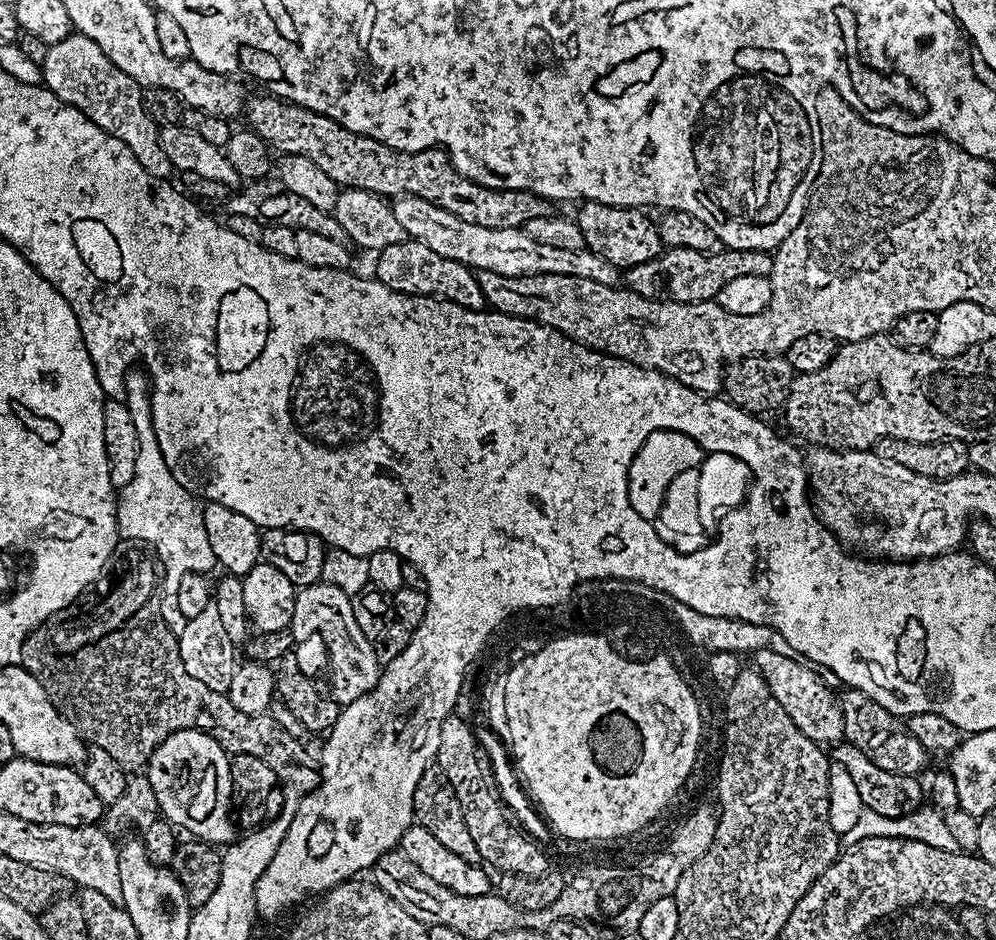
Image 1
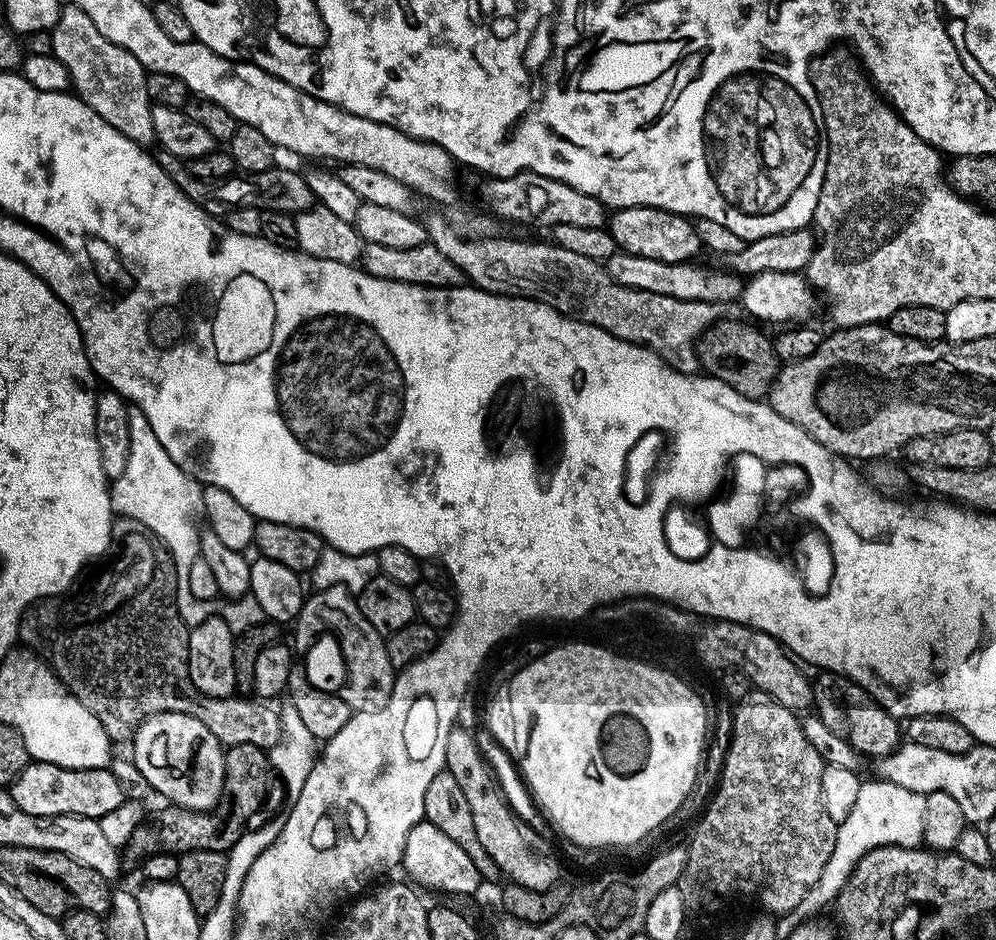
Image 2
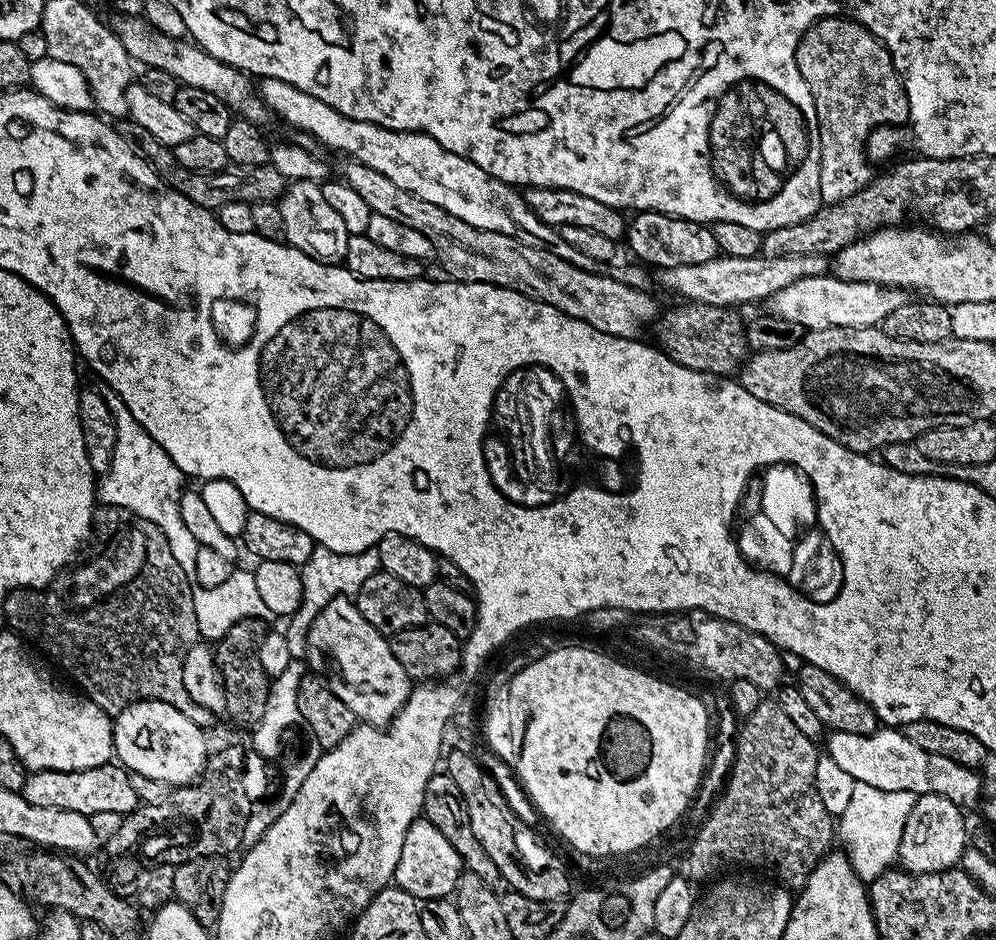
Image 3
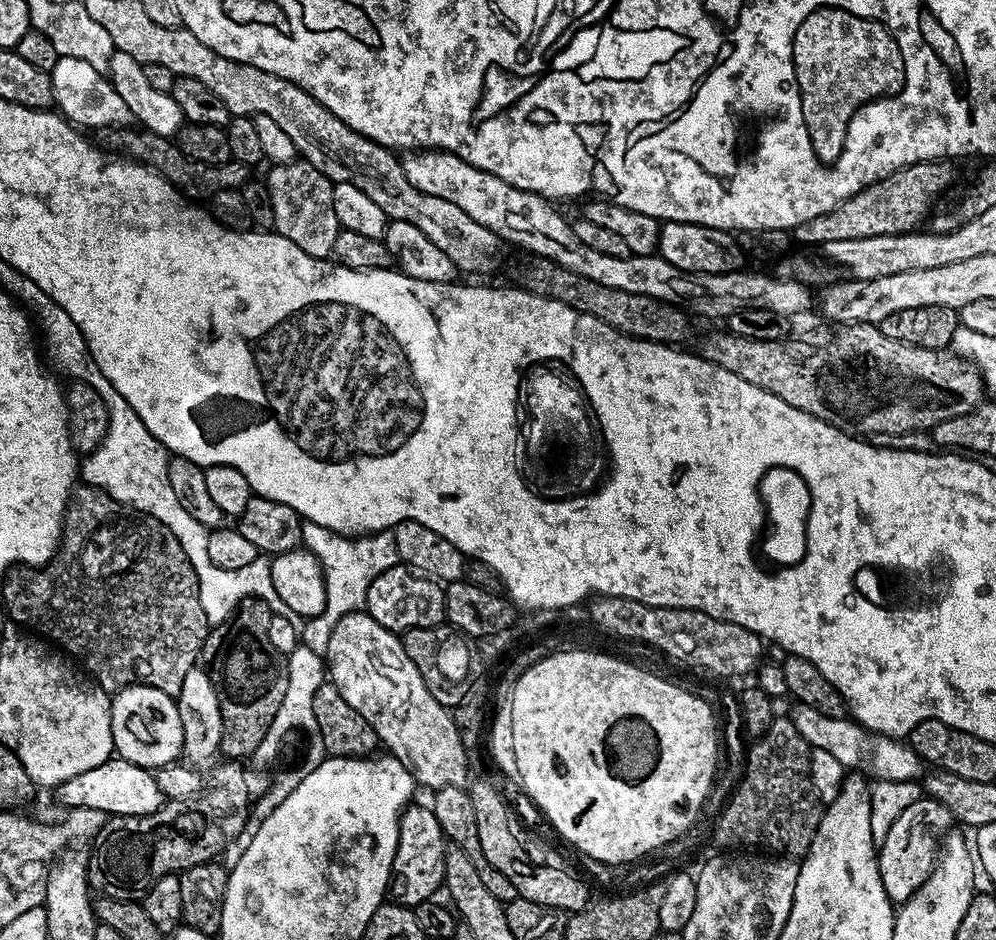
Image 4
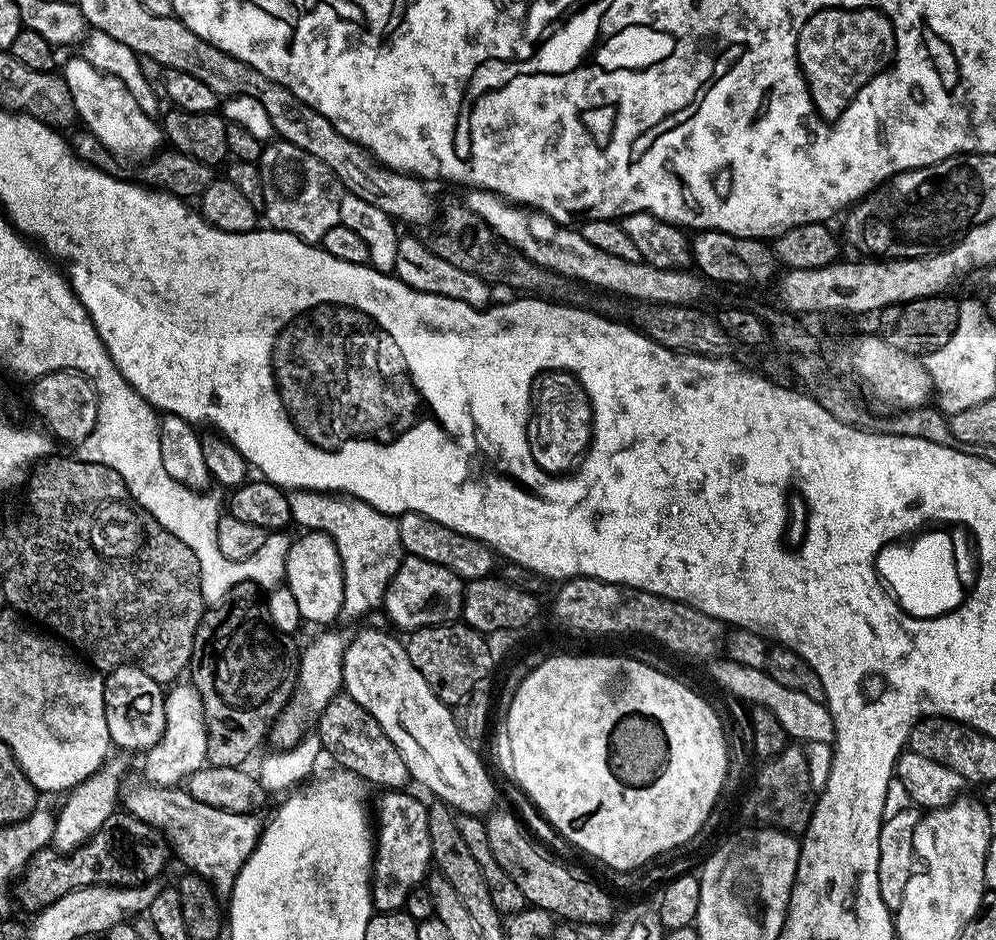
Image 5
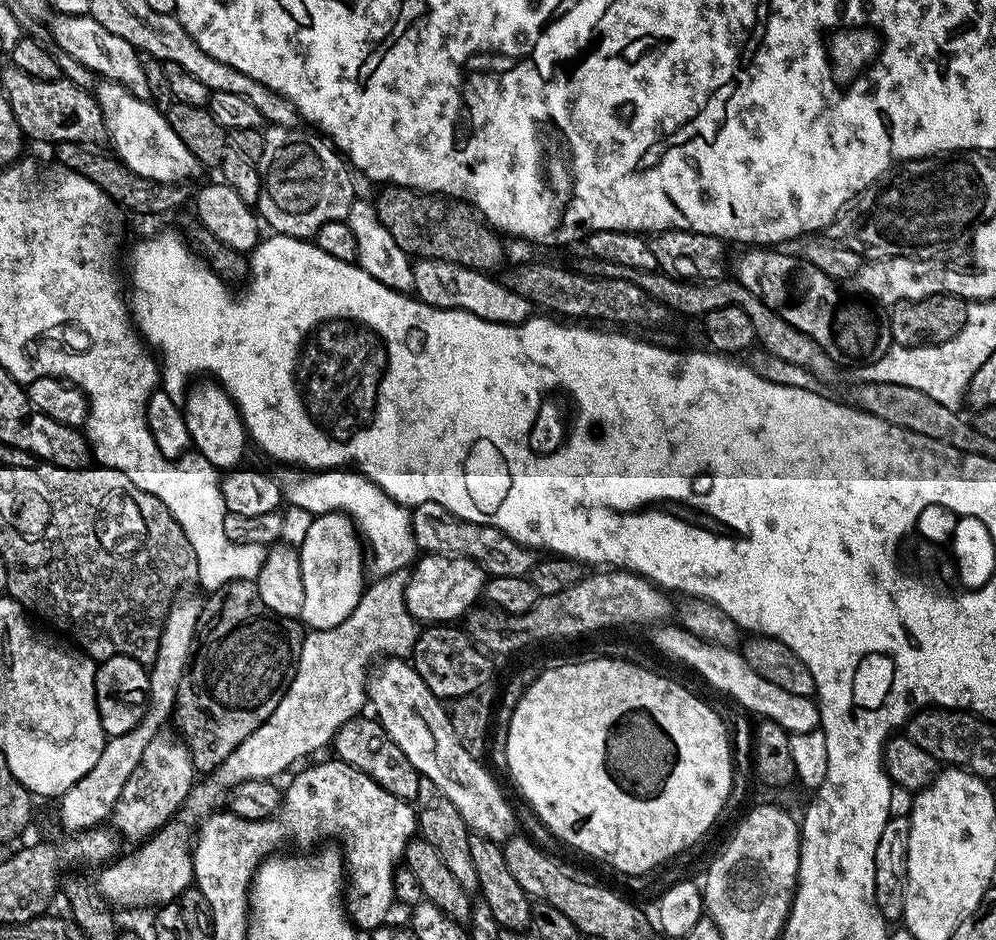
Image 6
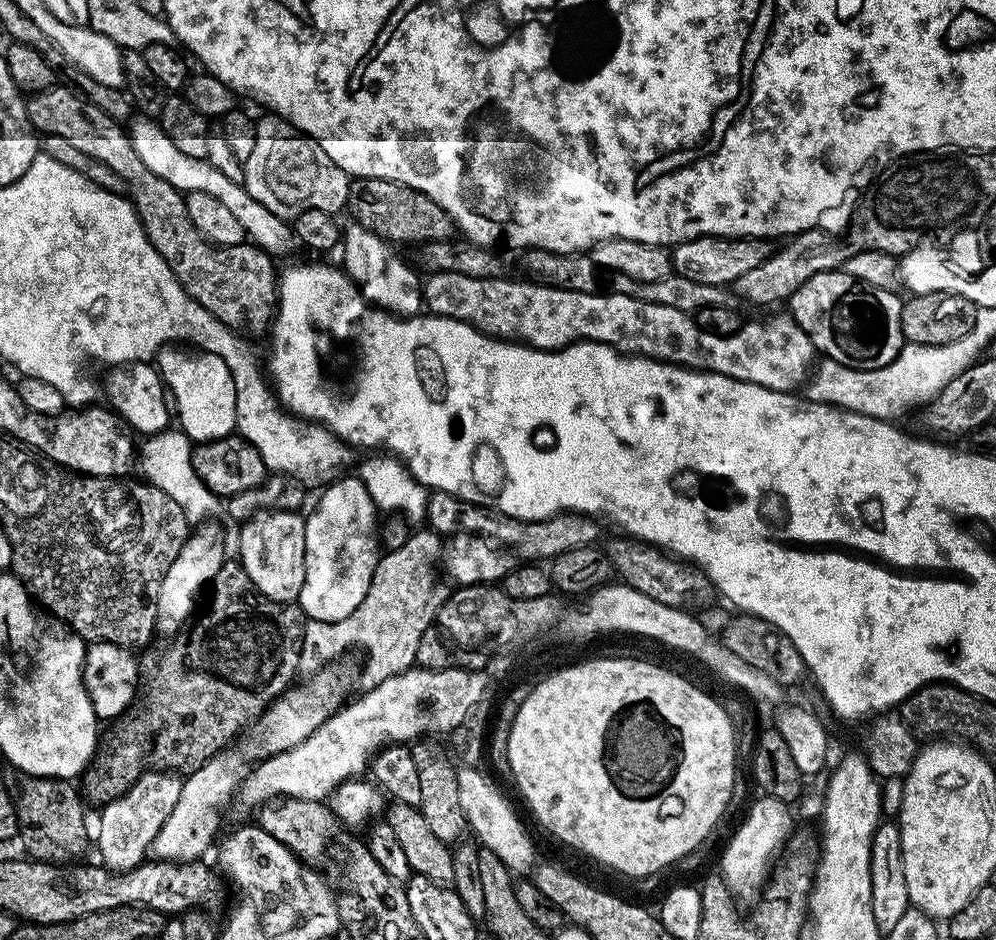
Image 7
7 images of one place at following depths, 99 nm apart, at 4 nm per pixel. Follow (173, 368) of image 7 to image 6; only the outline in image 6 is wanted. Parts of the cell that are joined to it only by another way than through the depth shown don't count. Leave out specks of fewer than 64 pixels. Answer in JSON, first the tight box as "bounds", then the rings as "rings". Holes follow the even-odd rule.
{"bounds":[182,380,248,470],"rings":[[[210,380],[199,381],[187,391],[182,411],[186,422],[187,432],[192,440],[193,449],[202,454],[204,458],[217,470],[231,470],[243,460],[244,446],[248,444],[248,435],[244,429],[235,404],[217,383]]]}

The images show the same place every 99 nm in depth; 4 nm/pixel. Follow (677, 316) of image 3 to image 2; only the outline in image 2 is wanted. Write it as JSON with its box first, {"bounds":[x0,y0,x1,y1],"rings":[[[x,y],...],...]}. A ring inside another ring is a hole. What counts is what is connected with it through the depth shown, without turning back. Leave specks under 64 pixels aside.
{"bounds":[696,318,778,400],"rings":[[[725,318],[705,330],[696,342],[696,359],[707,375],[726,382],[738,394],[751,400],[767,397],[769,388],[776,380],[778,361],[772,340],[764,337],[755,325]]]}

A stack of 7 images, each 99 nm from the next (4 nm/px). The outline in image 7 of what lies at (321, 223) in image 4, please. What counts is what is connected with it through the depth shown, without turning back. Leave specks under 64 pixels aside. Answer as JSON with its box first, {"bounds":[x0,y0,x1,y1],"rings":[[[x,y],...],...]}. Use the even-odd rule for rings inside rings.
{"bounds":[243,114,350,221],"rings":[[[264,114],[256,120],[256,141],[254,151],[250,158],[243,161],[244,165],[244,188],[266,210],[270,210],[279,220],[295,221],[306,210],[322,210],[333,214],[343,213],[348,207],[348,186],[350,177],[342,170],[342,166],[337,166],[330,159],[330,154],[318,146],[314,138],[310,138],[305,132],[298,131],[293,124],[286,120],[281,120],[275,114]]]}

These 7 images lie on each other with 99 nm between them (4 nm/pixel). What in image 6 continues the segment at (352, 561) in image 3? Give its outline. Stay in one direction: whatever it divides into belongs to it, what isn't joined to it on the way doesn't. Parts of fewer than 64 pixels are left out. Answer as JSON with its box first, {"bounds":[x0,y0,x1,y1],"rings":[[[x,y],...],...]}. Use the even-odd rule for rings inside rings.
{"bounds":[278,467,418,578],"rings":[[[347,467],[329,468],[327,470],[314,470],[311,471],[309,474],[300,474],[304,476],[295,476],[295,474],[292,473],[295,471],[292,470],[288,470],[285,472],[288,473],[286,473],[285,476],[282,478],[279,477],[278,483],[280,485],[281,497],[283,497],[283,499],[287,501],[287,503],[289,500],[289,502],[292,503],[294,507],[301,508],[302,511],[308,512],[307,514],[311,514],[312,516],[321,516],[322,514],[326,514],[327,512],[342,512],[344,513],[344,515],[352,519],[352,523],[355,524],[357,533],[361,541],[363,541],[363,543],[366,545],[366,552],[368,555],[366,560],[366,568],[373,577],[379,578],[381,576],[388,576],[391,572],[398,572],[407,569],[409,565],[411,565],[413,561],[417,559],[418,549],[416,543],[414,542],[414,536],[412,534],[411,511],[409,511],[409,509],[405,507],[405,505],[399,504],[394,498],[390,498],[389,496],[387,496],[386,493],[384,493],[378,485],[376,485],[374,482],[370,482],[370,478],[366,478],[365,476],[361,475],[360,472],[357,472],[355,470],[349,470]]]}

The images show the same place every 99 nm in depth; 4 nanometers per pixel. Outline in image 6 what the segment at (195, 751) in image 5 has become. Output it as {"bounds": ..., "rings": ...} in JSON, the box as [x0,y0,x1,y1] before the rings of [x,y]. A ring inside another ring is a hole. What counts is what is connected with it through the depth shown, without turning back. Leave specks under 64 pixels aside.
{"bounds":[110,734,194,841],"rings":[[[161,734],[155,736],[146,746],[142,754],[142,762],[134,766],[134,774],[130,774],[130,782],[122,786],[122,794],[112,810],[110,824],[125,841],[143,841],[157,832],[173,819],[179,808],[185,807],[187,798],[192,792],[194,769],[192,753],[187,744],[175,735]]]}

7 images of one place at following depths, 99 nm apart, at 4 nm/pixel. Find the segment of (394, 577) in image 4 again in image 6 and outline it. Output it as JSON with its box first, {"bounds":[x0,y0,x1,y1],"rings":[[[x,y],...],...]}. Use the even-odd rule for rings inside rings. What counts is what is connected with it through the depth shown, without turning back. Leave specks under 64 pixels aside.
{"bounds":[404,554,485,626],"rings":[[[424,554],[413,563],[407,575],[404,602],[412,618],[421,625],[444,626],[459,621],[481,599],[485,579],[484,569],[470,558]]]}

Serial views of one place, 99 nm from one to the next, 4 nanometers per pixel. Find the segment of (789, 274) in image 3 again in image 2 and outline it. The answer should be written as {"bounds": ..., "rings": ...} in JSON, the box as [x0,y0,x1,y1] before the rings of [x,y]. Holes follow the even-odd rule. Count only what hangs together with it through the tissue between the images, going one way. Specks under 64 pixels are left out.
{"bounds":[603,250,742,305],"rings":[[[617,250],[609,260],[603,261],[603,266],[610,278],[622,286],[634,290],[650,290],[650,294],[666,294],[666,298],[678,298],[686,302],[731,305],[742,291],[742,280],[736,273],[727,270],[711,272],[703,268],[700,262],[671,264]]]}

